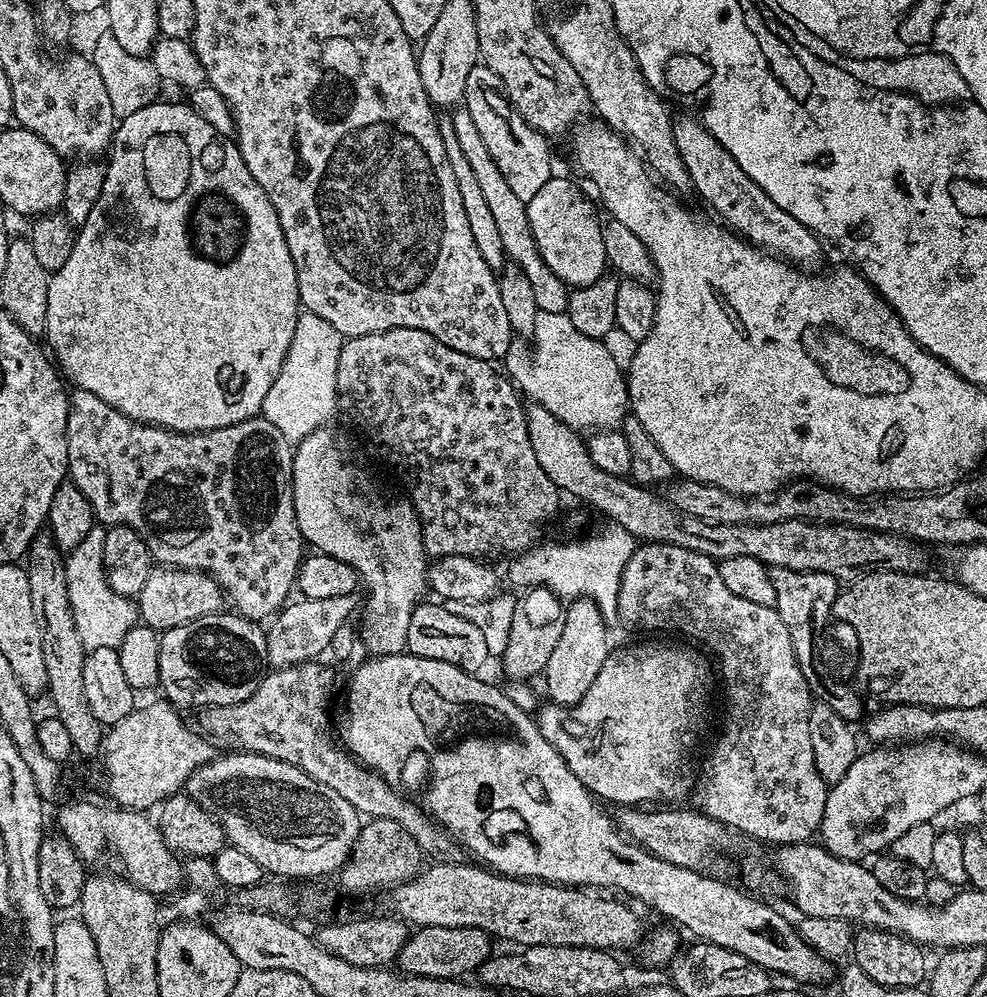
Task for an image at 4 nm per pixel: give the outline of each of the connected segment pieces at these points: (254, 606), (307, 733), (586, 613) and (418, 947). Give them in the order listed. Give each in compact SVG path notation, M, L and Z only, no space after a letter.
M73 387L68 397L66 450L68 451L68 476L70 477L71 483L76 484L78 490L82 490L82 494L86 494L86 500L90 502L90 506L92 507L93 517L104 526L121 524L127 528L132 528L142 537L142 539L144 539L146 546L150 550L153 561L155 561L157 565L170 568L189 568L195 572L206 572L210 576L215 576L216 579L220 581L221 588L224 589L227 603L229 605L233 604L231 607L235 609L239 615L245 616L248 620L264 622L264 619L266 619L265 621L267 621L269 618L275 617L277 613L289 603L290 597L292 596L290 594L291 592L294 592L294 589L297 587L296 576L300 573L300 565L306 555L304 536L298 530L298 518L294 514L294 506L292 505L292 454L294 451L294 444L293 441L286 438L286 434L282 434L282 430L278 430L271 422L266 422L263 415L252 416L246 422L234 422L234 426L222 426L218 430L210 430L209 432L171 432L168 428L158 428L155 424L144 424L140 420L131 420L126 414L122 414L114 406L102 402L102 398L98 398L98 394L90 394L90 390L82 390L81 388Z
M308 660L269 671L258 690L254 690L246 702L203 709L199 713L199 731L213 741L225 740L237 749L257 752L260 756L269 756L301 768L310 774L310 778L314 778L314 782L322 782L322 786L330 786L330 790L346 798L346 802L350 802L350 806L354 806L361 817L374 820L386 818L390 822L398 822L398 826L402 826L402 830L406 830L406 834L418 842L425 857L433 856L431 859L441 864L457 863L461 859L462 848L450 833L436 823L417 801L416 805L402 793L395 792L392 789L395 787L389 781L371 768L365 768L338 743L334 724L332 728L332 720L328 717L336 676L322 663Z
M576 598L567 605L566 626L562 626L562 638L558 646L554 646L554 654L544 667L542 681L548 691L547 699L563 708L572 708L590 690L594 678L598 678L598 670L602 670L602 662L606 662L610 651L608 644L609 621L600 613L599 606L593 600Z
M426 926L416 928L404 943L398 957L401 973L422 978L458 980L467 977L467 972L475 973L494 955L493 937L482 930L473 928L451 928L450 926Z

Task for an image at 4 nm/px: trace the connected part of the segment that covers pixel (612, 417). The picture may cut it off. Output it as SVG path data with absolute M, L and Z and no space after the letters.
M540 311L530 344L536 347L532 364L520 364L516 368L520 375L519 391L529 401L550 410L556 420L575 430L612 430L623 421L630 408L626 372L612 357L604 340L586 338L570 322L567 312Z

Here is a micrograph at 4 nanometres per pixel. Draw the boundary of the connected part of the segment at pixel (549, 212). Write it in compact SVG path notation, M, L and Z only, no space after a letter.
M560 174L548 179L532 199L525 203L531 233L543 261L569 287L596 282L608 268L605 243L602 241L603 223L591 202L579 186Z

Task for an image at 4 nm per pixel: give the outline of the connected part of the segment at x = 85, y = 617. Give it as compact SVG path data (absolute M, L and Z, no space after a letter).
M93 526L90 534L86 534L86 538L67 553L64 566L72 613L78 626L78 634L88 650L119 649L126 634L138 624L137 605L129 597L118 594L108 584L104 573L104 533L103 527Z

